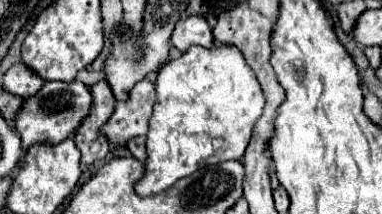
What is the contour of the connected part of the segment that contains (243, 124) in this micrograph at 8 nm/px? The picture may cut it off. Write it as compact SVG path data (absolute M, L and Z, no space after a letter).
M194 45L180 59L168 61L156 79L156 103L150 117L150 129L146 135L146 161L144 175L136 181L136 193L140 197L156 195L172 187L178 179L192 175L200 167L222 163L230 159L242 159L246 145L252 135L252 127L262 115L264 95L260 83L254 77L254 71L246 65L242 53L236 47L216 45L214 49L204 49Z

